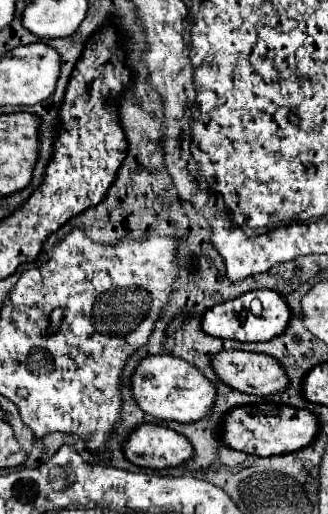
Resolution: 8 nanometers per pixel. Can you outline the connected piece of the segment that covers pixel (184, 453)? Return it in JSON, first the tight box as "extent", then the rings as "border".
{"extent":[125,425,195,469],"border":[[[141,425],[125,443],[125,457],[131,463],[149,469],[179,467],[193,455],[195,449],[191,441],[163,425]]]}

